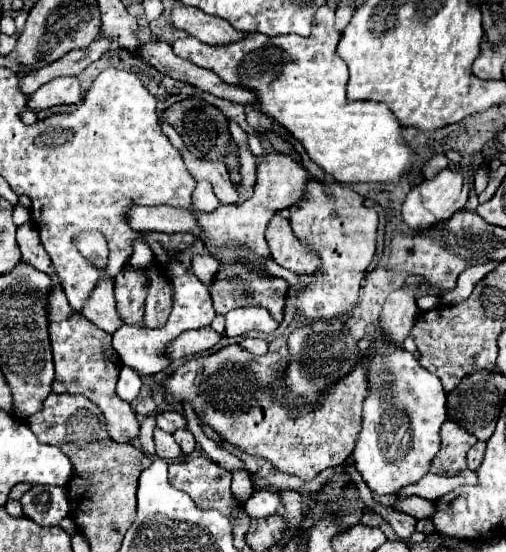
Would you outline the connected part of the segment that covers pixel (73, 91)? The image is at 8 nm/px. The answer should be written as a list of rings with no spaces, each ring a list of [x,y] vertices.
[[[56,78],[52,82],[46,82],[40,86],[26,102],[26,108],[32,112],[40,112],[52,106],[62,106],[62,104],[80,104],[80,82],[78,78]]]

